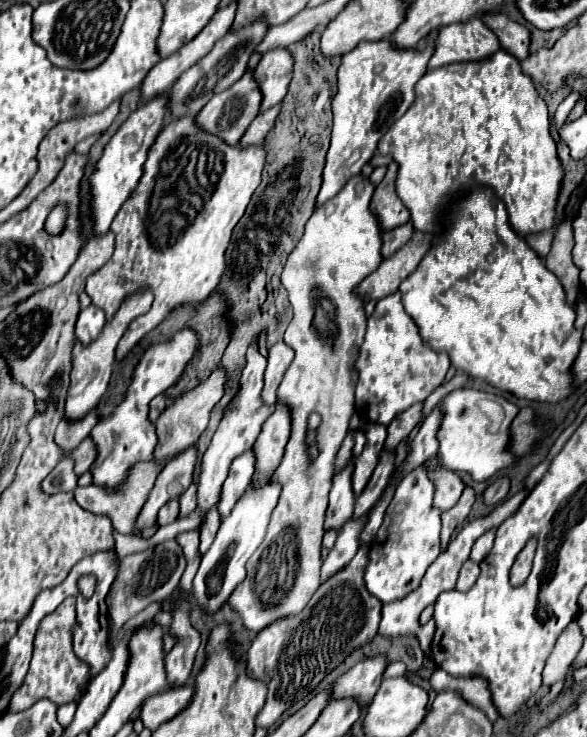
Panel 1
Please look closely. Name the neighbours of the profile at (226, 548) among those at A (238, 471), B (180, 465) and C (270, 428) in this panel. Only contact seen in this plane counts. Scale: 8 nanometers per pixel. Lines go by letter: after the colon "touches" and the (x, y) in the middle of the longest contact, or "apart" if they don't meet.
A: touches (236, 500)
B: apart
C: touches (263, 483)

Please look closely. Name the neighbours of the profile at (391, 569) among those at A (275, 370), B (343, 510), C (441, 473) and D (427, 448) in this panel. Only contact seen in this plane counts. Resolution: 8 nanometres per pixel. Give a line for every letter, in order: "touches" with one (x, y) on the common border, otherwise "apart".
A: apart
B: apart
C: touches (433, 489)
D: touches (411, 469)

